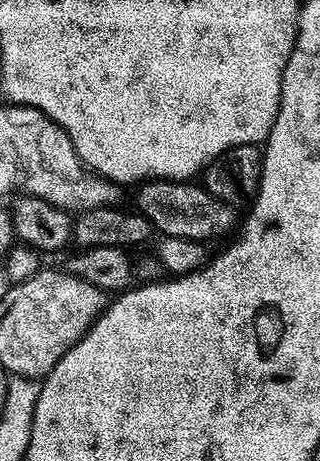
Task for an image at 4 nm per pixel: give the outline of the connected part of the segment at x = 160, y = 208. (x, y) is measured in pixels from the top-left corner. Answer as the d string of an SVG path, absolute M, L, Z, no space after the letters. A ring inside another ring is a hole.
M154 179L139 184L135 210L151 221L153 228L161 236L186 237L197 241L209 241L224 235L232 226L237 226L237 208L214 197L196 181L174 179Z

